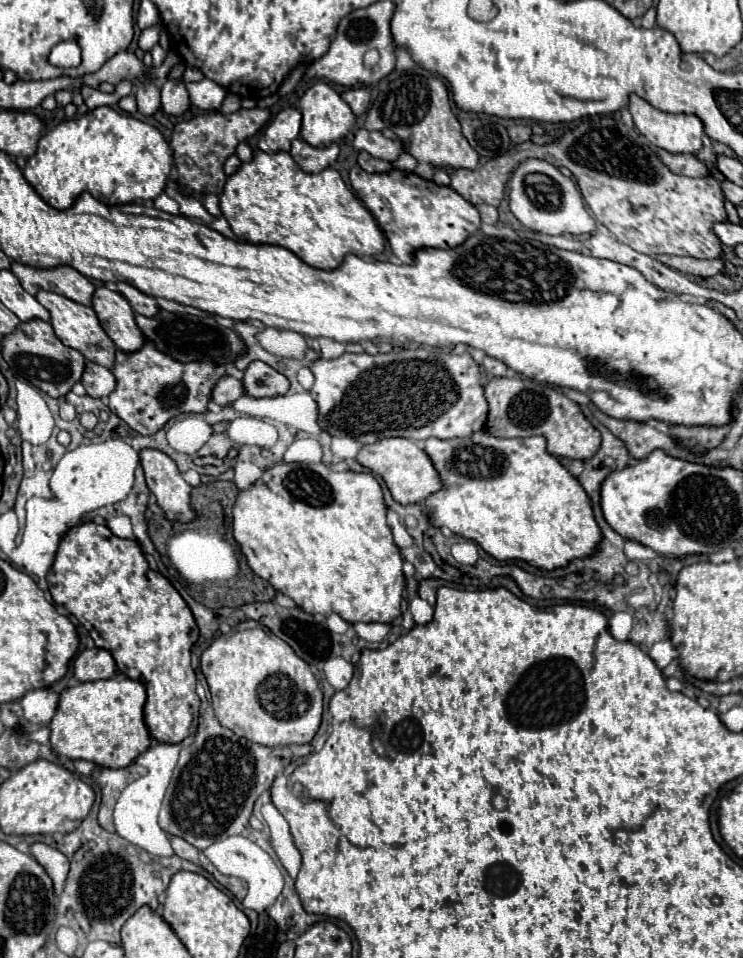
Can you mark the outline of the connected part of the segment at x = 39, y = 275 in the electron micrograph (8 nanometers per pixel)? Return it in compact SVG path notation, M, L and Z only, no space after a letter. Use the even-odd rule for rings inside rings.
M12 262L12 272L20 280L22 288L32 296L36 296L40 290L48 290L66 296L68 300L78 302L82 306L92 304L92 294L94 294L92 282L70 266L42 270L20 262Z

